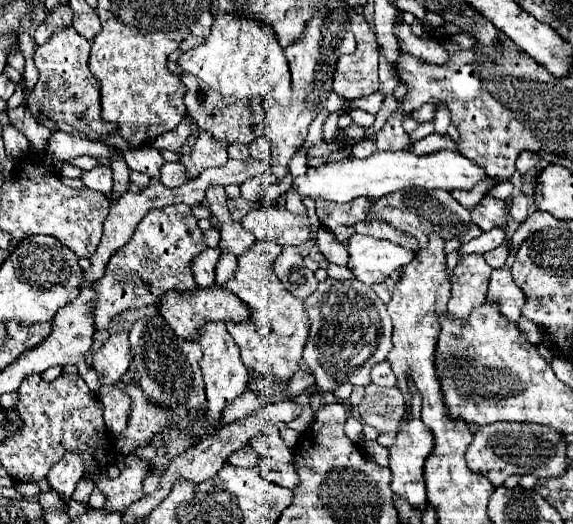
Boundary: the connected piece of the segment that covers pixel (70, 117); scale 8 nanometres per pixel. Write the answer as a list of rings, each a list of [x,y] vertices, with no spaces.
[[[65,26],[63,30],[55,30],[51,38],[35,50],[33,58],[41,74],[29,92],[27,108],[39,124],[47,126],[51,132],[63,130],[81,138],[97,138],[115,132],[115,126],[103,126],[103,122],[99,122],[99,80],[93,78],[87,66],[89,40],[83,40],[73,26]]]

